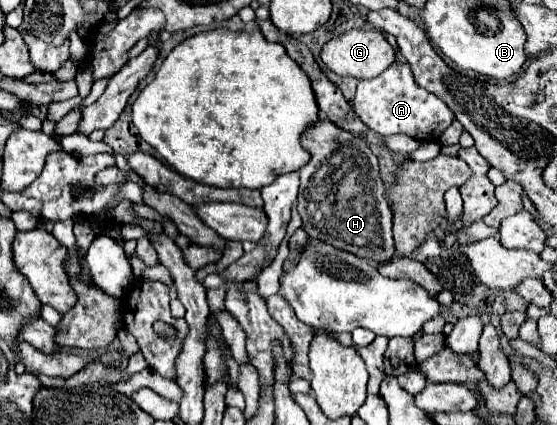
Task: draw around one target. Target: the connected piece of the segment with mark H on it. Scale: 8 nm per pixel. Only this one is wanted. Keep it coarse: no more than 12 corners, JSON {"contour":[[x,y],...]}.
{"contour":[[327,117],[301,135],[309,237],[393,257],[377,157]]}

